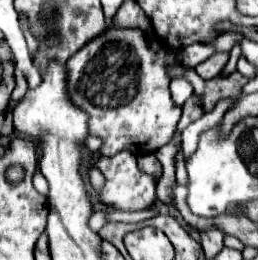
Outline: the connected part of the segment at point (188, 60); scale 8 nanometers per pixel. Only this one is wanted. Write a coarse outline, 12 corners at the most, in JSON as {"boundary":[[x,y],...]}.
{"boundary":[[210,44],[182,50],[182,64],[196,66],[216,50]]}

